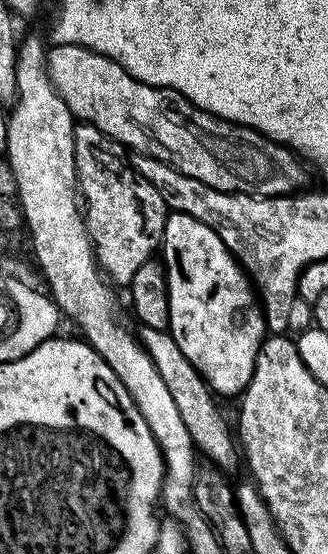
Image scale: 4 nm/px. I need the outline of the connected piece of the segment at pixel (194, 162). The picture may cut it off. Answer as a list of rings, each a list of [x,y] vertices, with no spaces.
[[[53,44],[46,53],[48,78],[57,95],[66,103],[77,122],[93,125],[99,133],[117,141],[133,154],[153,157],[183,176],[204,183],[224,193],[245,193],[251,197],[286,197],[303,190],[308,181],[305,162],[290,149],[261,136],[255,129],[224,121],[204,109],[190,104],[181,93],[159,89],[129,75],[114,59],[90,51],[81,45]]]

